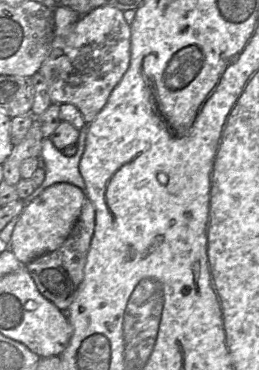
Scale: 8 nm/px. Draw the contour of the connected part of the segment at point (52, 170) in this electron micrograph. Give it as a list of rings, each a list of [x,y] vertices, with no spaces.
[[[88,125],[79,130],[77,152],[73,157],[66,157],[53,144],[50,138],[43,139],[41,157],[45,163],[45,179],[34,192],[25,199],[30,204],[45,189],[56,183],[70,183],[79,187],[86,194],[86,185],[80,173],[80,160],[86,146]]]

